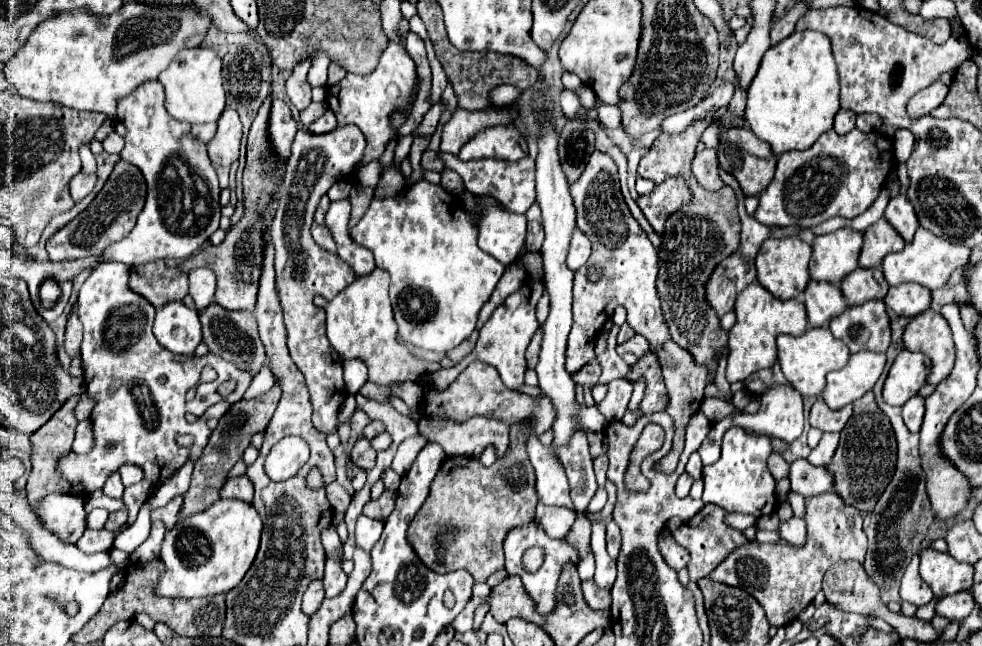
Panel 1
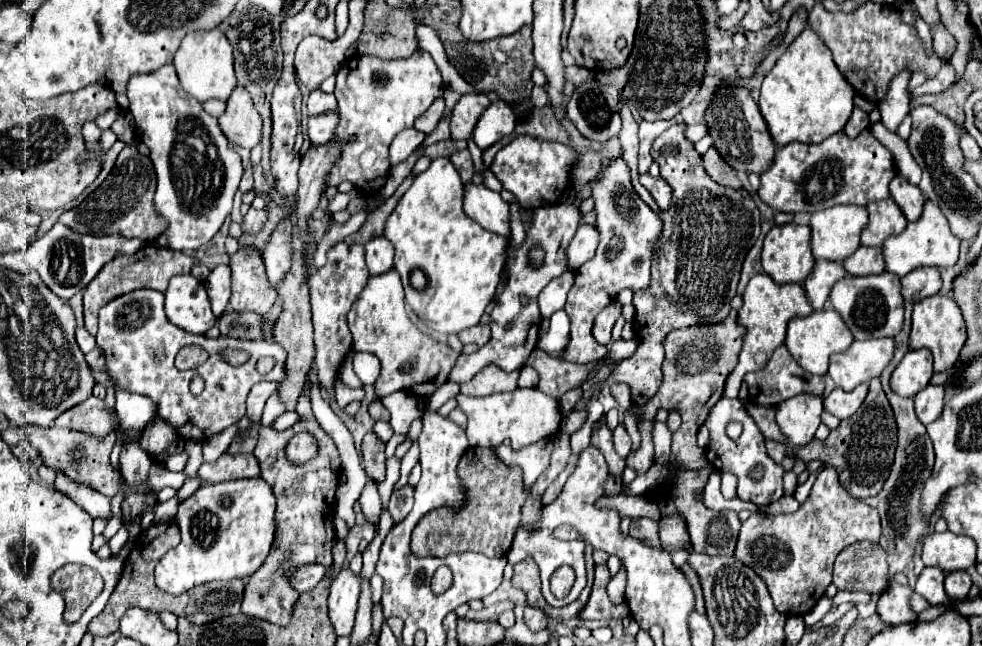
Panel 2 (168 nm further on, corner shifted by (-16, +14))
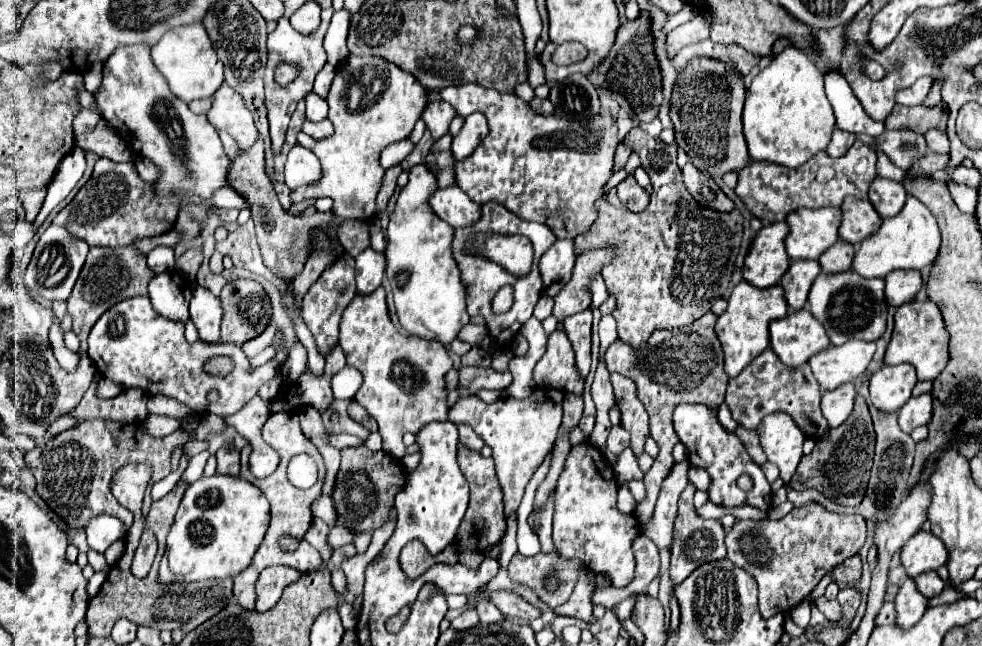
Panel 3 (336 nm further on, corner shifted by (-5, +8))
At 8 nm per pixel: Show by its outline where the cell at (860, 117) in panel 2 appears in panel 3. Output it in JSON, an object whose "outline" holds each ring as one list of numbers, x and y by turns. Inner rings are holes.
{"outline":[[835,128,833,130,833,136,831,136,831,142,825,148,825,154,831,156,831,158,839,158,839,156,843,156,851,148,853,142,855,142,855,134,841,132,839,128]]}

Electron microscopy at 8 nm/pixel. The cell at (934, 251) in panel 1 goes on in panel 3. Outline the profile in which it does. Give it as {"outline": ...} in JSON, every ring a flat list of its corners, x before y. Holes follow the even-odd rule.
{"outline":[[909,196,903,210,897,216,883,218,881,228,861,242,859,250,855,250,851,268,865,278,883,278,887,272,897,268,923,270,929,264,933,264,939,244,941,244,941,234,935,216,929,212,929,208,925,208,925,204],[907,218,919,218,919,220,907,220]]}

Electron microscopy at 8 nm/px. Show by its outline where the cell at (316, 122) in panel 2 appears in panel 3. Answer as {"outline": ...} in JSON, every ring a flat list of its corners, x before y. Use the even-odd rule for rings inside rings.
{"outline":[[293,146,285,162,285,184,295,190,299,186,311,186,321,180,321,162,317,156,301,146]]}

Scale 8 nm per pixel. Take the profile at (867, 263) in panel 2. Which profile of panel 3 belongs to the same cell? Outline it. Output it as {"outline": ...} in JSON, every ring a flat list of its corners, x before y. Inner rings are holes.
{"outline":[[837,240,831,248,827,248,821,256,819,256,819,264,823,272,845,272,851,270,851,262,853,262,853,244,845,242,845,240]]}

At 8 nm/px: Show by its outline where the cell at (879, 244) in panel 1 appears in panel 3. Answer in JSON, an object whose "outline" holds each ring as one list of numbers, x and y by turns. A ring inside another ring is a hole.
{"outline":[[847,196,841,204,841,214,839,238,851,244,859,244,865,236,869,236,869,232,875,232,881,226,881,216,869,200]]}

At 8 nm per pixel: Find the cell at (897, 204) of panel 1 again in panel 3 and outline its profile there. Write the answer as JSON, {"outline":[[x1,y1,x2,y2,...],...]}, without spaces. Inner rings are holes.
{"outline":[[877,176,869,188,869,202,879,212,881,218,895,216,903,208,905,200,907,200,907,192,895,180,887,180,887,178]]}

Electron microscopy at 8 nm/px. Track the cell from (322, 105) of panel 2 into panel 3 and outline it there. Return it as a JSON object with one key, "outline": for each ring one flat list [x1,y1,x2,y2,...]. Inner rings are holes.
{"outline":[[323,120,323,122,305,122,303,124,303,132,309,134,313,140,321,140,321,138,329,138,333,134,333,124,329,120]]}

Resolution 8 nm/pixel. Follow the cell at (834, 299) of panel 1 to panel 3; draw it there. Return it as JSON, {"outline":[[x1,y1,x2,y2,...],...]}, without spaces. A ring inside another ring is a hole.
{"outline":[[815,260,791,262,789,270,783,274,783,278,779,282,785,292,789,310,801,310,805,306,809,288,819,272,821,272,821,266]]}

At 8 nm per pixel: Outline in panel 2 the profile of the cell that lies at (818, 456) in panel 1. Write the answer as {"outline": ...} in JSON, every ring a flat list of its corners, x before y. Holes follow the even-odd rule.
{"outline":[[820,464,820,468,818,468,818,470,816,470,816,472,814,472,813,474,811,474,808,479,806,480,806,482,804,482,803,484,799,485,794,493,794,497,795,499,800,502,800,504,804,503,806,501,806,499,808,498,812,486,818,476,818,472,822,472,822,470,824,470,824,468,826,468,826,464]]}

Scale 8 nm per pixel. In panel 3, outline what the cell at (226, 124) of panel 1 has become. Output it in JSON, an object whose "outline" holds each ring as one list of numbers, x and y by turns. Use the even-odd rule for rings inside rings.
{"outline":[[227,82,213,96,213,106,207,112,207,120,217,130,227,130,241,150,249,148,253,140,257,140,257,128,253,124,253,116,247,110,239,92,235,92]]}

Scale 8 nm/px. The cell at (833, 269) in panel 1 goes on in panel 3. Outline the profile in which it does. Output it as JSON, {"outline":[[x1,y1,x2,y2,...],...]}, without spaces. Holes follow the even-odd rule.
{"outline":[[799,208,785,220,789,234,785,250,791,260,817,260,825,248,833,246,837,236,837,222,841,222,839,208]]}

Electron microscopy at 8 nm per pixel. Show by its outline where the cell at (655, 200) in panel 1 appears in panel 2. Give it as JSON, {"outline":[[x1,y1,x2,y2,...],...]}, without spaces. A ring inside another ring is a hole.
{"outline":[[644,174,644,176,640,176,640,182,642,182,642,186,652,194,652,198,656,200,656,204,658,204,662,210,668,210,668,208,670,208,672,188,670,188,670,184,668,184,664,178,652,178,650,174]]}

